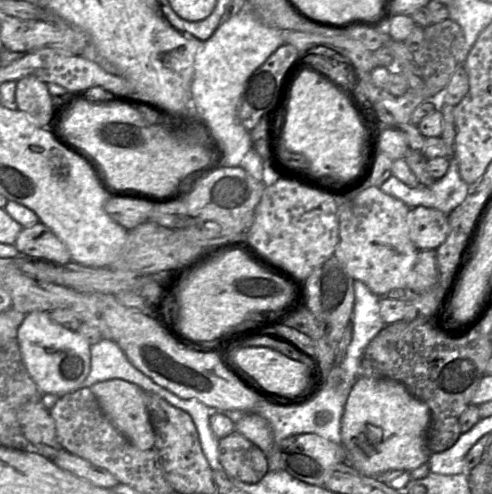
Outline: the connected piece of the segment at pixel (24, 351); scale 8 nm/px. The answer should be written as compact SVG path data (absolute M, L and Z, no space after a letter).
M49 312L27 313L18 329L17 341L27 371L42 393L64 396L78 390L89 374L91 345L78 331L54 322Z

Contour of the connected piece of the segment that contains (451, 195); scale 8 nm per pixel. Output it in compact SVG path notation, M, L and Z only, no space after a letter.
M450 158L446 174L431 185L408 187L395 176L390 176L379 189L402 201L407 207L424 206L450 214L466 197L468 184L461 178L458 163Z

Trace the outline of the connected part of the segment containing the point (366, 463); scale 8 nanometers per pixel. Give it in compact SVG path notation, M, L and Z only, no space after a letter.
M359 377L349 393L341 420L346 461L366 476L389 470L412 471L427 463L432 454L427 446L430 423L429 406L410 394L402 383L387 378Z

